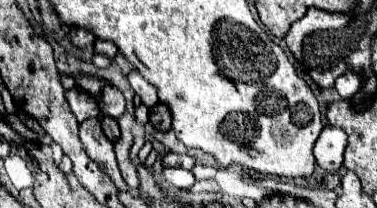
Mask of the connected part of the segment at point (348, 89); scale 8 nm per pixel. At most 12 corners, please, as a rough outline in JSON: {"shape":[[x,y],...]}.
{"shape":[[353,71],[335,81],[335,89],[343,99],[351,97],[361,87],[361,77]]}

